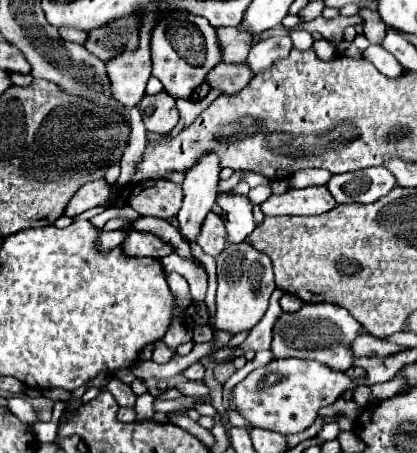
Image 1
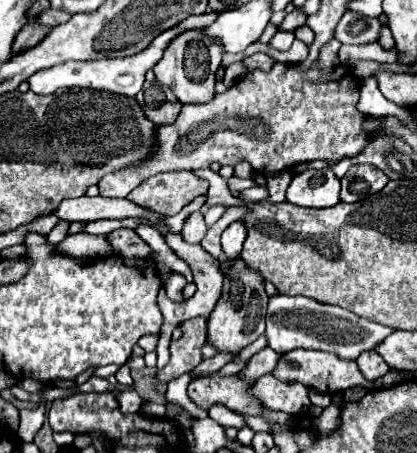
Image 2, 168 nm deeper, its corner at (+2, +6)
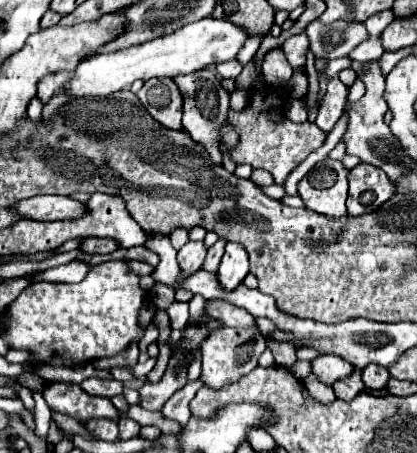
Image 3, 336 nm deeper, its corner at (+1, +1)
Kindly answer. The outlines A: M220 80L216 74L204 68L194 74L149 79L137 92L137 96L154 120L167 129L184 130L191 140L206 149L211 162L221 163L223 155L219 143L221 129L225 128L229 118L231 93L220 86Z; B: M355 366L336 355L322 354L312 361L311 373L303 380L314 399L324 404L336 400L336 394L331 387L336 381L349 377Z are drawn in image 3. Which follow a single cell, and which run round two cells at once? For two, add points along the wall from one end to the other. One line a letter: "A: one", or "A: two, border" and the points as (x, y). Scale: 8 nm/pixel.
A: two, border (173, 78), (182, 96), (181, 125), (183, 129)
B: two, border (311, 373), (323, 383), (331, 385)

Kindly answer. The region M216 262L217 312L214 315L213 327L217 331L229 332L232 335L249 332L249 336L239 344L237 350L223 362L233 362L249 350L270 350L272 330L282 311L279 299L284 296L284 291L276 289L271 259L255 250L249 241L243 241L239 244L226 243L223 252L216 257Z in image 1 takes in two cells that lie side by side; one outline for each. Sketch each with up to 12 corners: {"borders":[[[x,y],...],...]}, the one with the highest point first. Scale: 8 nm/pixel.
{"borders":[[[249,241],[216,257],[213,327],[249,332],[276,289]],[[275,289],[267,313],[237,350],[223,362],[233,362],[252,350],[270,350],[272,330],[281,314],[279,299],[284,291]]]}

